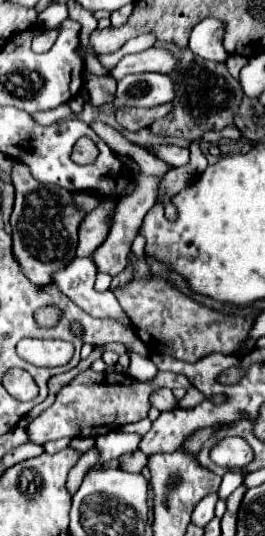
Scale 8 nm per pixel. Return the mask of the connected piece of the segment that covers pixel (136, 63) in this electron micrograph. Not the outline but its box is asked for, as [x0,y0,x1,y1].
[109,47,177,79]

